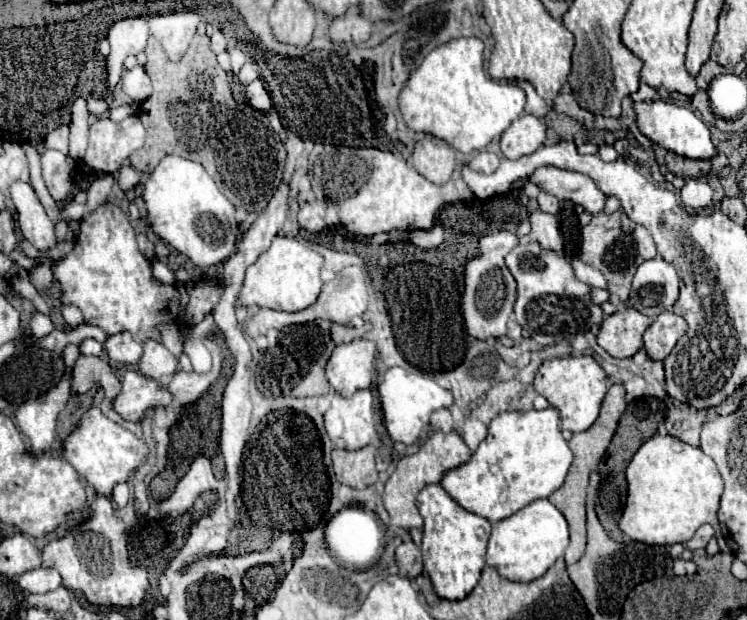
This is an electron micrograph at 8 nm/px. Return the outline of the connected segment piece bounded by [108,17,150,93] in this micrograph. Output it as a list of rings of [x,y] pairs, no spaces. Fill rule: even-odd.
[[[132,17],[132,19],[122,19],[116,21],[108,29],[108,41],[110,41],[110,55],[108,55],[108,77],[114,81],[108,81],[110,93],[114,93],[120,75],[122,75],[122,61],[126,55],[136,55],[136,51],[146,49],[148,41],[148,25],[142,17]]]

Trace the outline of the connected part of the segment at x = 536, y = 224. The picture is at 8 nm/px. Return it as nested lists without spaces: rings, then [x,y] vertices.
[[[534,211],[534,213],[530,213],[530,223],[532,223],[532,231],[530,231],[532,241],[538,241],[542,245],[542,249],[562,251],[562,237],[560,237],[560,227],[558,227],[556,215],[550,215],[544,211]]]

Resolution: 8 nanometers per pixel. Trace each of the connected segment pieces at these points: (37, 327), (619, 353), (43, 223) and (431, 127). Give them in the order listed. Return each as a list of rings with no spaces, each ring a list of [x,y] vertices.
[[[34,313],[34,319],[32,319],[32,335],[36,339],[44,339],[46,335],[50,335],[54,331],[54,323],[50,321],[50,317],[42,315],[42,313]]]
[[[626,307],[614,315],[608,315],[602,321],[598,345],[616,359],[632,357],[644,347],[642,335],[650,325],[652,319],[648,315],[642,315],[640,311]]]
[[[16,181],[10,185],[12,203],[18,213],[18,225],[24,235],[38,251],[50,251],[56,247],[54,223],[48,219],[30,183]]]
[[[462,37],[456,41],[450,41],[448,45],[440,45],[440,49],[434,49],[412,73],[408,79],[408,85],[404,87],[404,93],[400,93],[400,109],[404,115],[406,125],[412,131],[430,133],[438,139],[448,141],[454,149],[460,153],[470,154],[468,161],[459,161],[467,165],[474,158],[474,151],[484,149],[492,139],[498,139],[514,119],[518,119],[524,113],[526,105],[526,93],[508,81],[494,81],[486,69],[484,69],[484,55],[482,55],[482,41],[476,37]]]

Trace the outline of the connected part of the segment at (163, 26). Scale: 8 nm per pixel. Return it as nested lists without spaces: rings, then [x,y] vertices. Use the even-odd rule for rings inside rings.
[[[184,11],[184,13],[168,13],[168,15],[154,15],[150,17],[150,33],[162,43],[166,53],[172,59],[180,59],[192,37],[196,35],[198,25],[204,21],[204,17],[196,11]]]

